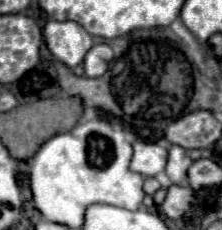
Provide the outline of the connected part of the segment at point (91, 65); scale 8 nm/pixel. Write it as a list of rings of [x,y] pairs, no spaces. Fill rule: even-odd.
[[[99,43],[99,45],[91,47],[89,53],[85,55],[85,61],[83,61],[85,77],[101,77],[107,71],[111,61],[113,61],[113,51],[109,45]]]

